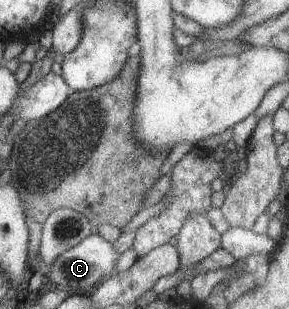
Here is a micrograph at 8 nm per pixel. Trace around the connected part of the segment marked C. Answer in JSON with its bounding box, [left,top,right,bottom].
[49,234,121,291]

